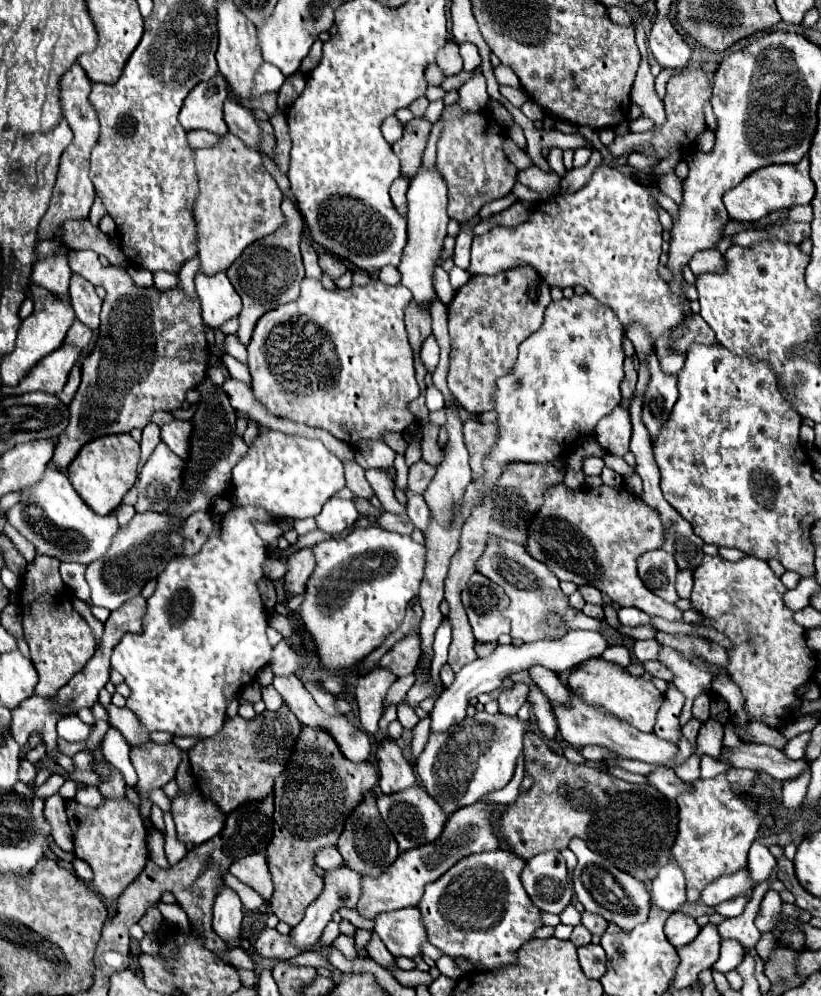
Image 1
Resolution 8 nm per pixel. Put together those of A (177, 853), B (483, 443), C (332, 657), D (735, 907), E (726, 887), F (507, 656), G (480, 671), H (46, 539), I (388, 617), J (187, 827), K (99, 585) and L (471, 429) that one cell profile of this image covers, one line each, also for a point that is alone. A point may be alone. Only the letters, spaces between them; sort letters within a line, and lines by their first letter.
A
B L
C I
D
E
F G
H
J
K

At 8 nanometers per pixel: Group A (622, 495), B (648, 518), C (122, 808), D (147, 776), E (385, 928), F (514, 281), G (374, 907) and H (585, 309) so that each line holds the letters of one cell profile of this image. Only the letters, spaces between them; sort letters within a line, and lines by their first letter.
A B
C
D
E
F
G
H

